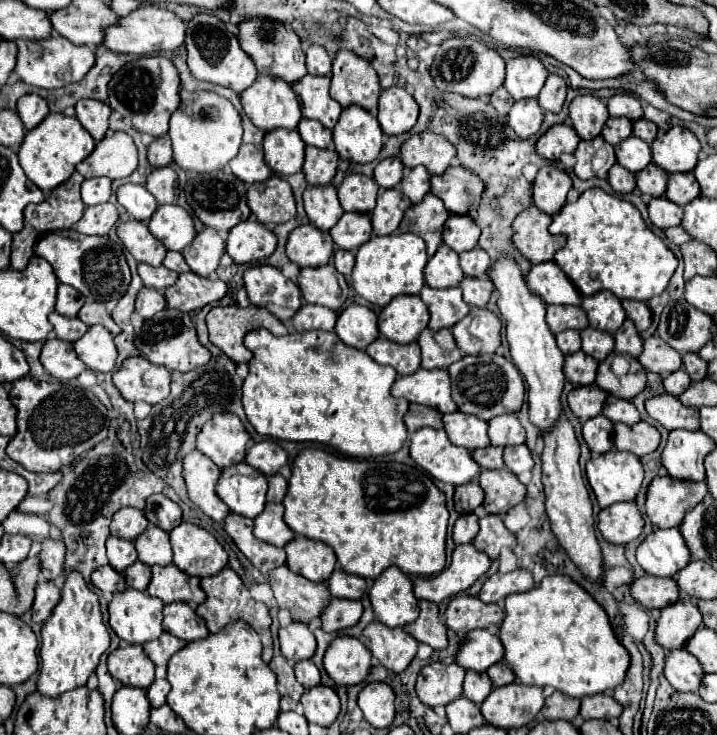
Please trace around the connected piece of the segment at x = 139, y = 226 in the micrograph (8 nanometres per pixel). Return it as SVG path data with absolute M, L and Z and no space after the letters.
M135 220L123 222L117 228L117 236L137 262L159 266L163 262L163 256L167 254L167 248L159 244L155 236L151 236L145 222L135 222Z

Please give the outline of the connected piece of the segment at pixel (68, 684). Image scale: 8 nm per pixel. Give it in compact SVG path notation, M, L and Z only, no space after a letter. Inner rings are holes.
M73 570L65 574L61 598L51 616L41 626L41 674L37 690L47 696L59 696L71 688L83 686L87 676L97 668L99 656L109 648L109 632L103 626L99 598L89 590L83 576Z

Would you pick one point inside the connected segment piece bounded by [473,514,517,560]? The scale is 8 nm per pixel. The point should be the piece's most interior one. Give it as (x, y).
(493, 535)

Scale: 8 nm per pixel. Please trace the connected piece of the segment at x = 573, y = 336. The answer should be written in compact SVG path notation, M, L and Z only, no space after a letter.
M563 330L557 334L557 346L563 354L571 354L581 350L581 334L579 330Z

